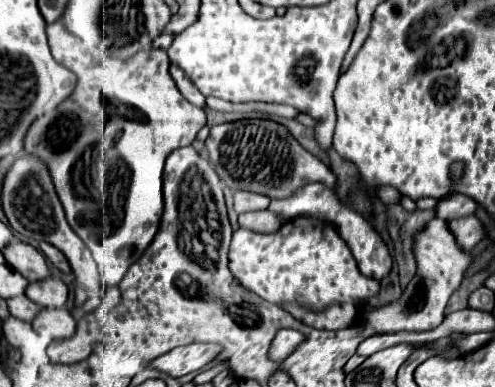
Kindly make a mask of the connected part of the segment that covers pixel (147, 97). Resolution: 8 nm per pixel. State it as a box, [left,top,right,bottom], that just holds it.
[23,21,205,285]

